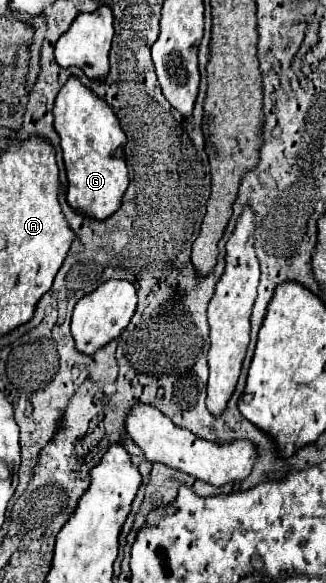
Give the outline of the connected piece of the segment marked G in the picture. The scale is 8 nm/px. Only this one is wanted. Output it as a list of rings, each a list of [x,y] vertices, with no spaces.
[[[70,77],[60,89],[54,109],[54,129],[60,135],[60,147],[64,153],[66,167],[66,201],[80,215],[90,215],[92,219],[108,219],[120,209],[122,197],[128,187],[128,169],[124,159],[124,131],[102,99],[96,99],[88,87],[84,87],[76,77]]]

